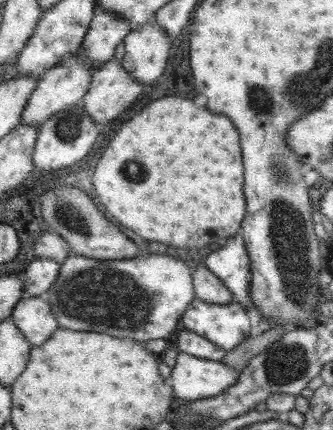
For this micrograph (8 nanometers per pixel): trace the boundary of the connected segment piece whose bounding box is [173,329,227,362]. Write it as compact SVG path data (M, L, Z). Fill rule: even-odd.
M184 329L173 337L173 343L182 353L190 354L199 359L220 361L224 358L227 351L214 342L210 342L207 338L192 332L192 330Z

